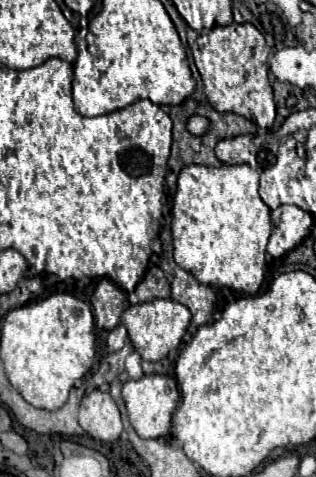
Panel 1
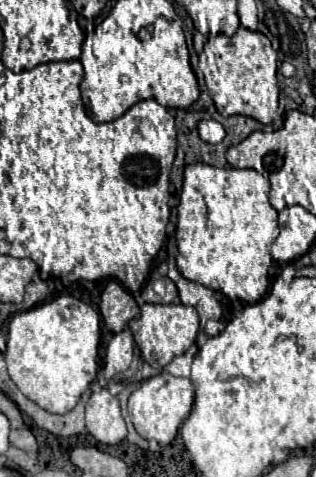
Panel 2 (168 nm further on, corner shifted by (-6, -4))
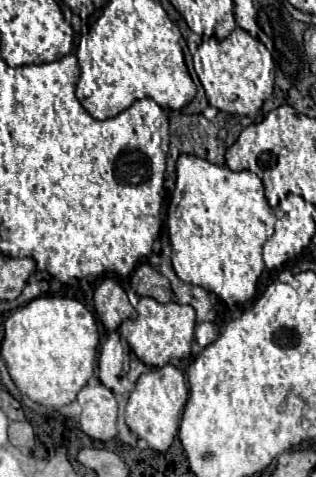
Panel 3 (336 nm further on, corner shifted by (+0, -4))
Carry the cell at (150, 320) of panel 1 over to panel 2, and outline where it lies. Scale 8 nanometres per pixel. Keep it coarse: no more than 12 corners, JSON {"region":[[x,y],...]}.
{"region":[[146,303],[130,331],[162,369],[196,341],[198,313]]}

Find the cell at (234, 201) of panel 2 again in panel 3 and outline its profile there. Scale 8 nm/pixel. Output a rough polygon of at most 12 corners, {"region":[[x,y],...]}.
{"region":[[180,155],[176,275],[242,305],[274,211],[262,180]]}

